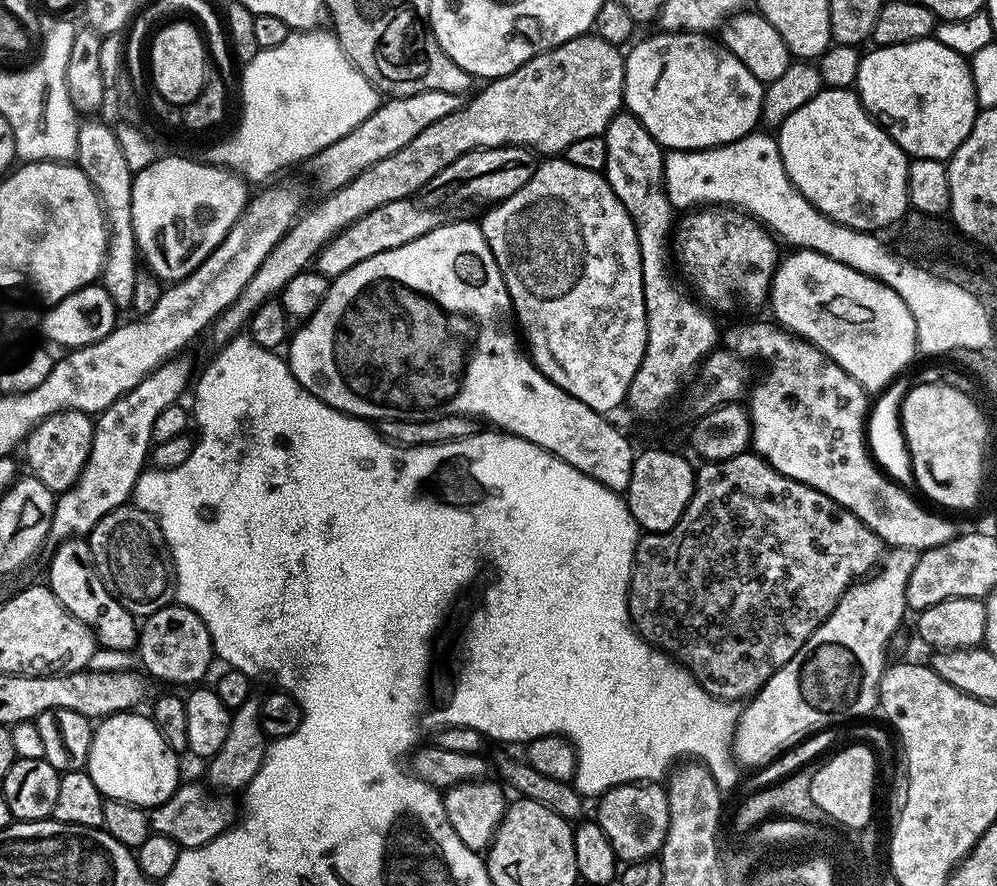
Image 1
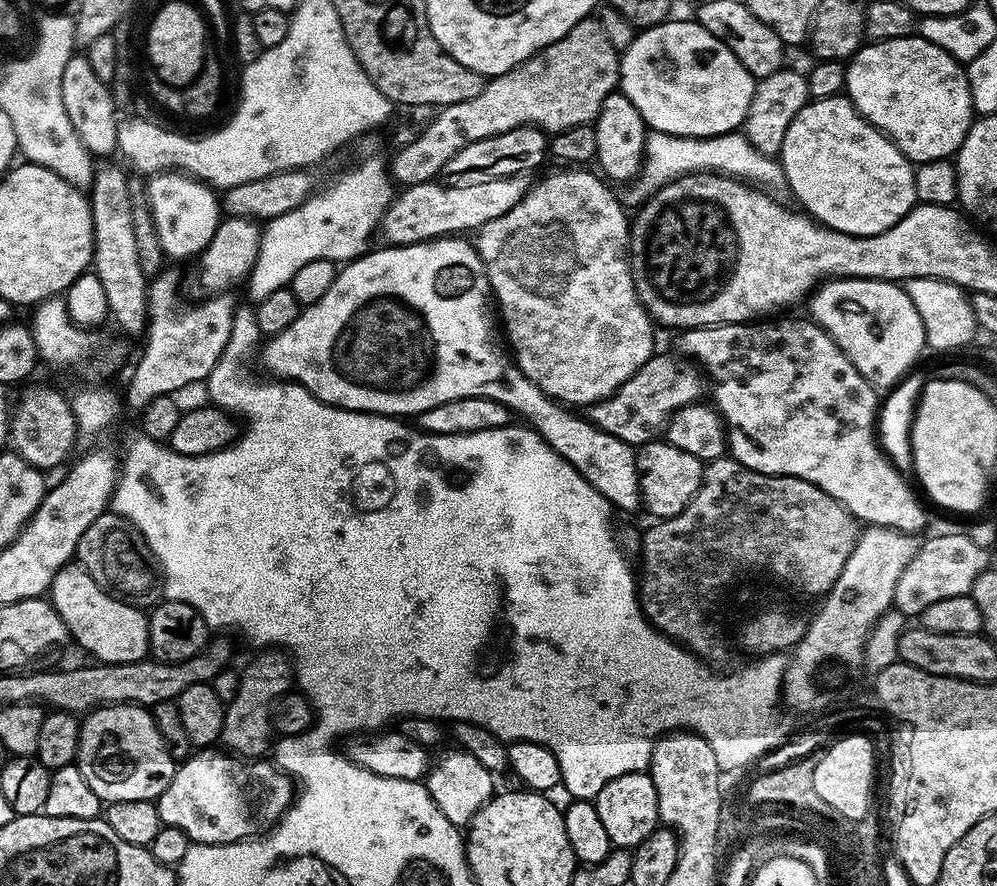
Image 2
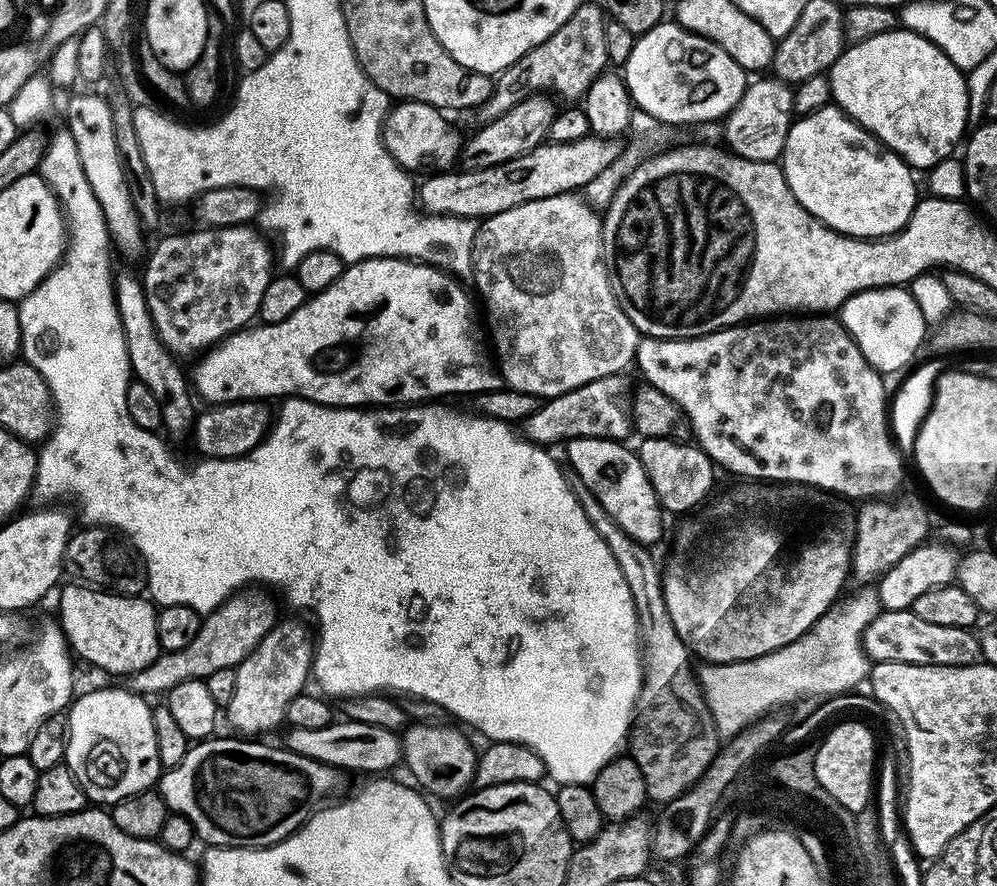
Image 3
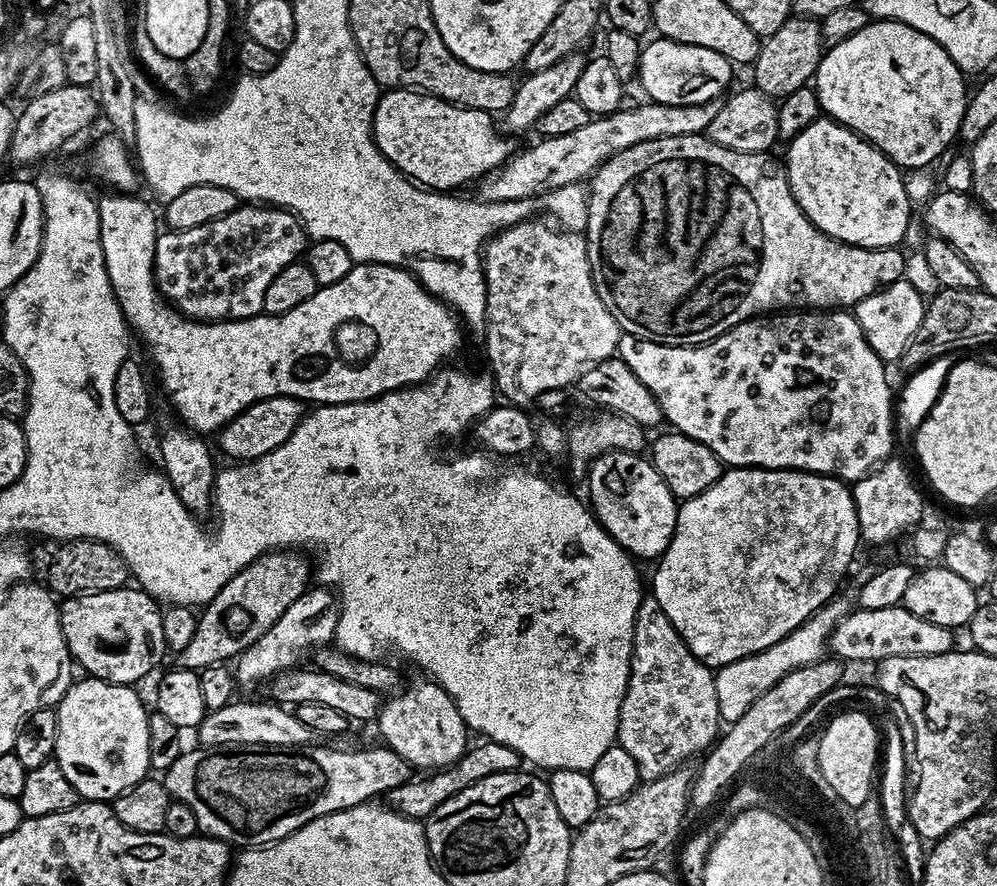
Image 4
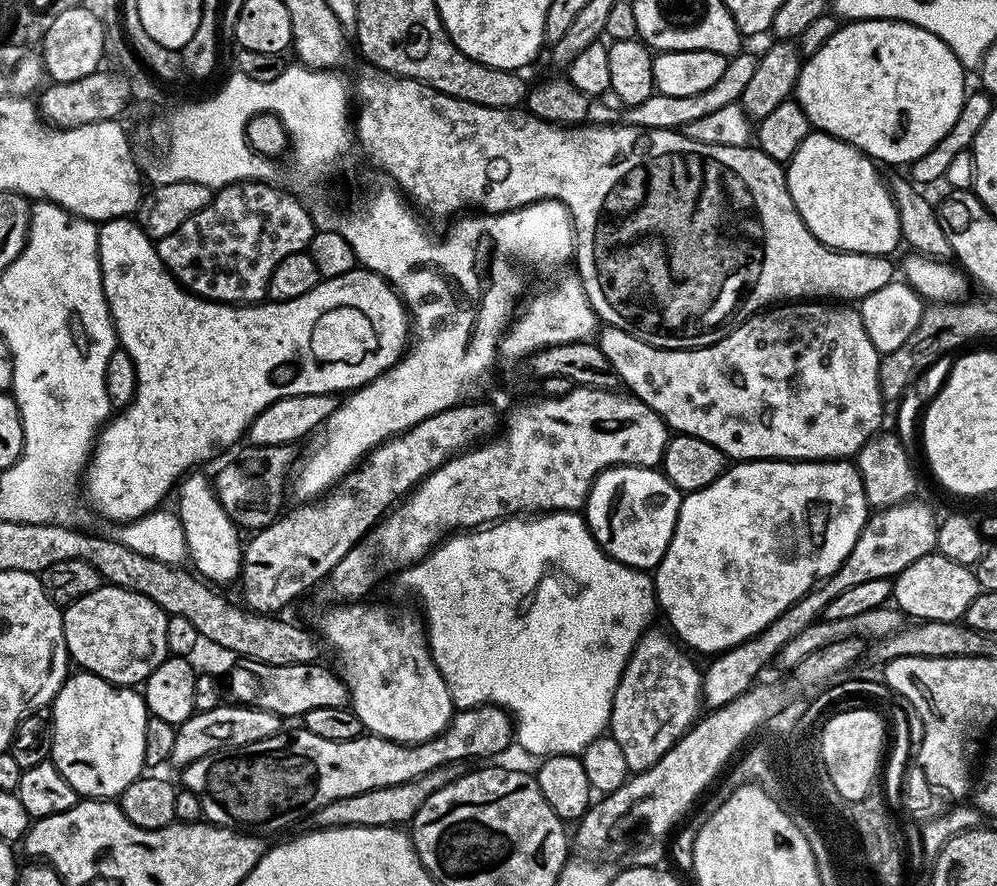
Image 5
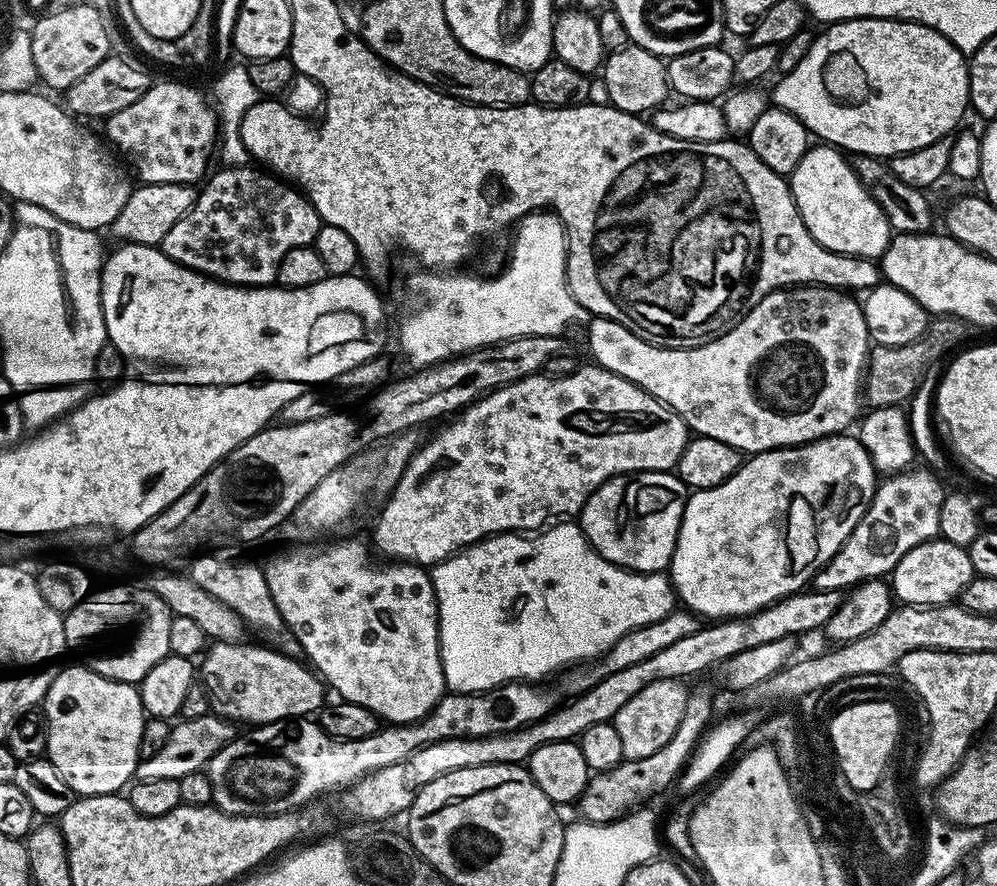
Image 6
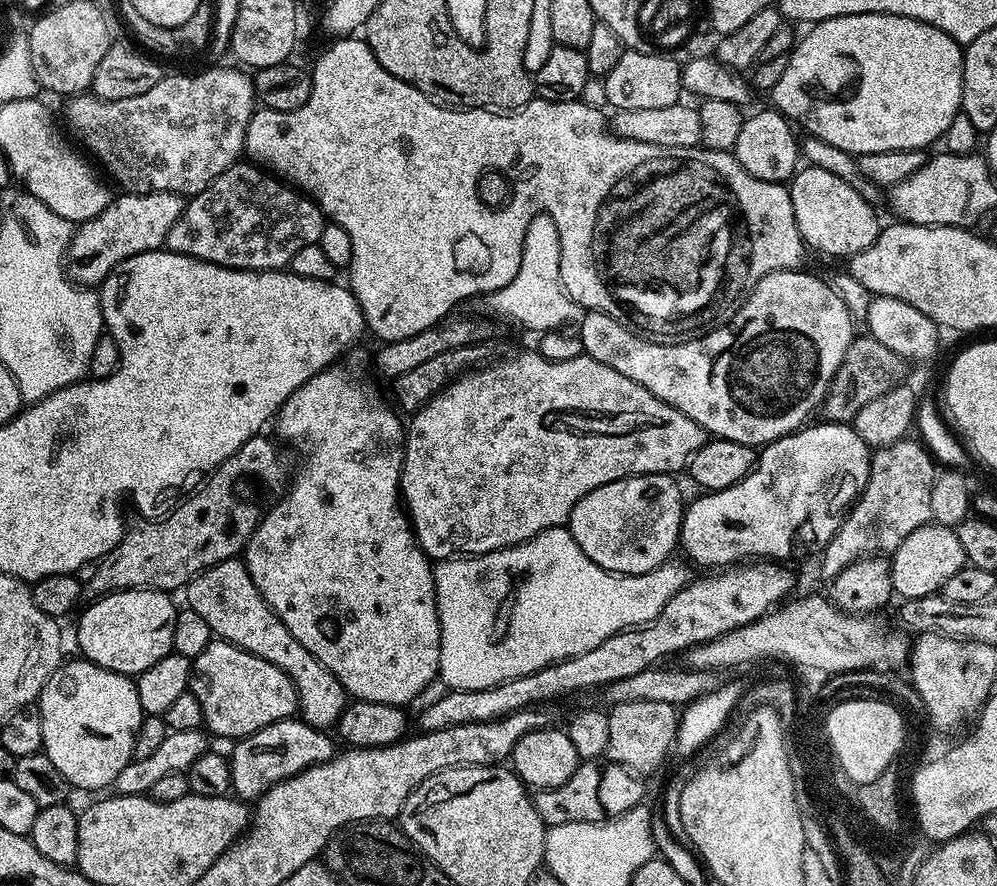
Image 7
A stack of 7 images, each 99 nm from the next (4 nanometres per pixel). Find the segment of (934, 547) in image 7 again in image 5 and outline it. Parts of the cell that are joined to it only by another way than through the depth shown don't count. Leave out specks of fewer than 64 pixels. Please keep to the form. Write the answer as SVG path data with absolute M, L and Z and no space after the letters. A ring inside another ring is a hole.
M932 551L928 556L911 562L894 577L891 599L895 607L913 621L960 622L966 614L966 606L974 602L981 590L980 583L976 581L976 573L969 565L950 562L950 558Z

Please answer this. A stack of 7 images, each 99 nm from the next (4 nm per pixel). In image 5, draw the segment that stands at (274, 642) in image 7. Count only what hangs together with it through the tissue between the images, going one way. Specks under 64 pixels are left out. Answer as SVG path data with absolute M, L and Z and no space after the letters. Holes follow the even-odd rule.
M204 470L189 472L176 485L175 496L175 507L178 509L180 524L184 527L186 556L189 561L192 559L191 567L213 585L235 585L240 579L240 570L244 567L244 544L240 540L242 532L222 506L210 476Z

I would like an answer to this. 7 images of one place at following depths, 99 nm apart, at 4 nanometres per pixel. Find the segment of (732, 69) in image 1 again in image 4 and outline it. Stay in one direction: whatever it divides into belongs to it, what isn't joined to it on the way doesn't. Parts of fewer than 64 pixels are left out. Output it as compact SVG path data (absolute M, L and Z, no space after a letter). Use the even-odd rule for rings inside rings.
M657 37L641 49L638 81L653 103L664 105L704 104L725 86L730 62L716 50Z

